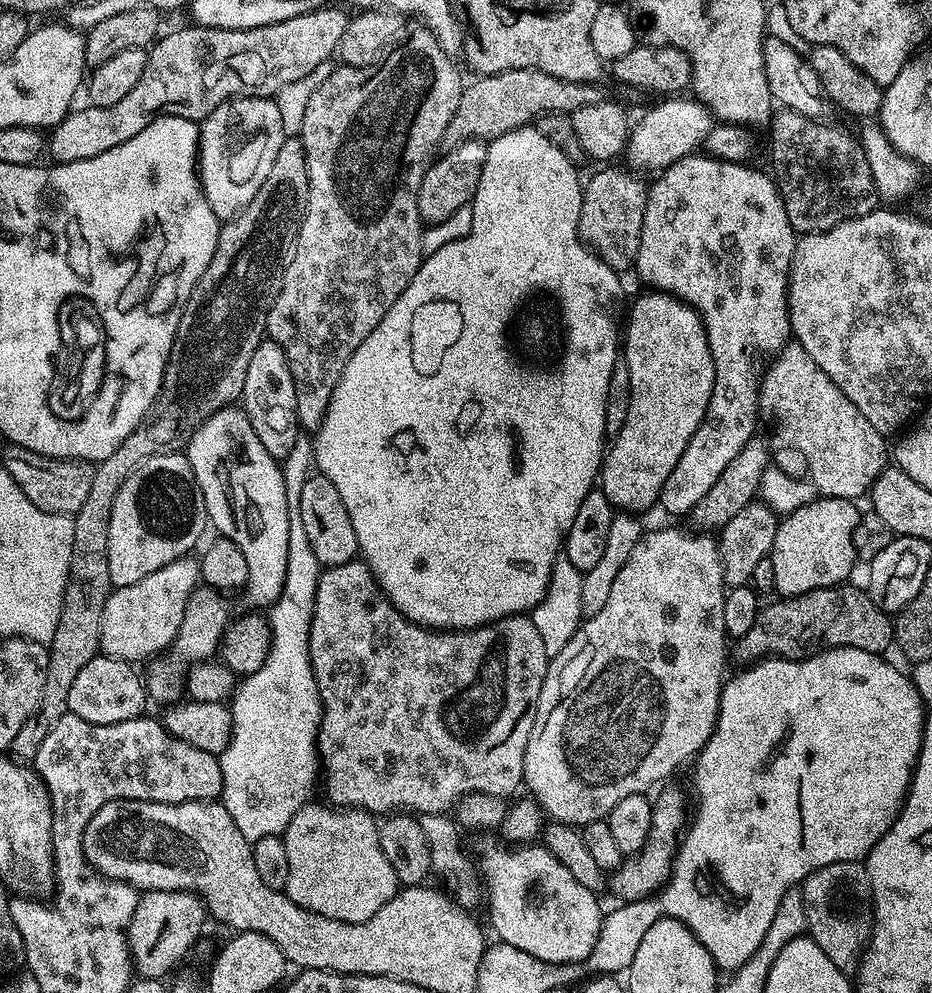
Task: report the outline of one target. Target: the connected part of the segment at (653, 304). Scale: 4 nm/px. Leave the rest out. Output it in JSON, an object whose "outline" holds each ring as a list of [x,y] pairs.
{"outline":[[[644,290],[644,293],[633,302],[632,309],[628,312],[628,329],[625,332],[623,329],[622,332],[622,364],[623,367],[624,364],[628,367],[628,397],[626,397],[628,413],[622,430],[618,430],[618,434],[607,445],[598,484],[608,495],[609,500],[613,502],[619,502],[619,500],[652,500],[652,502],[656,502],[660,499],[662,486],[666,486],[666,478],[670,478],[670,470],[674,470],[674,466],[678,466],[678,458],[682,458],[682,450],[686,450],[690,438],[694,438],[694,430],[698,430],[698,426],[706,414],[706,406],[710,406],[710,394],[714,390],[714,358],[710,354],[704,321],[700,313],[685,300],[680,300],[679,297],[672,296],[669,292]]]}

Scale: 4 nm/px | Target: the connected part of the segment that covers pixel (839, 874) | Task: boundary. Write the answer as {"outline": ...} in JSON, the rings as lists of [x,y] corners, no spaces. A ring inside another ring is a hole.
{"outline":[[[847,860],[846,862],[834,862],[830,866],[816,868],[802,881],[804,888],[804,916],[808,919],[807,935],[812,937],[822,950],[846,974],[855,973],[860,966],[860,957],[864,955],[869,940],[872,938],[872,922],[874,913],[872,910],[872,887],[868,877],[868,869],[859,860]]]}

